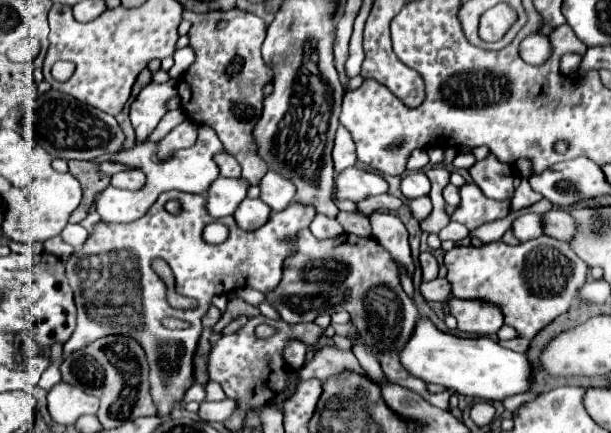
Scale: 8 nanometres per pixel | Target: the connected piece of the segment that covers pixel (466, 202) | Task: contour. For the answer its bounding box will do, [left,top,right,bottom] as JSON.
[451,183,511,231]

